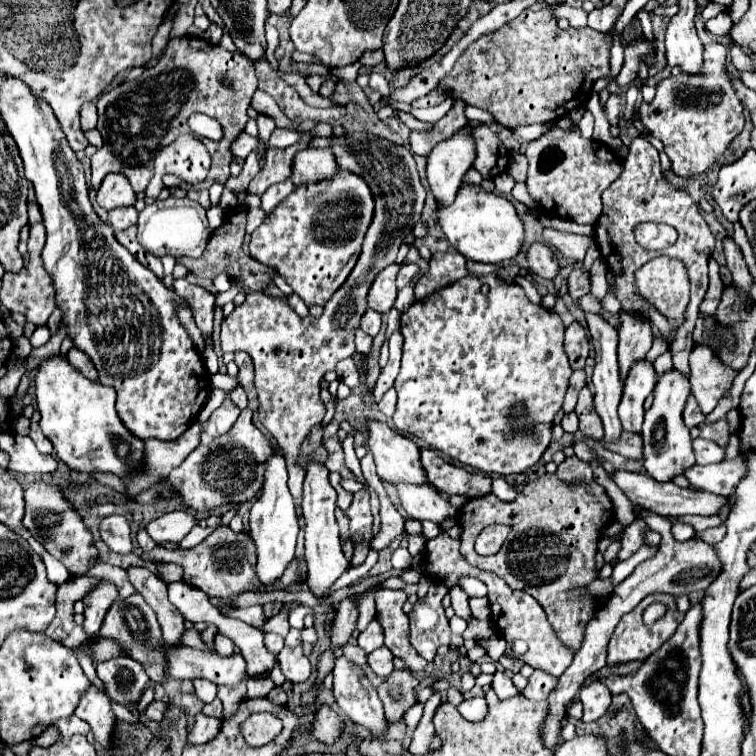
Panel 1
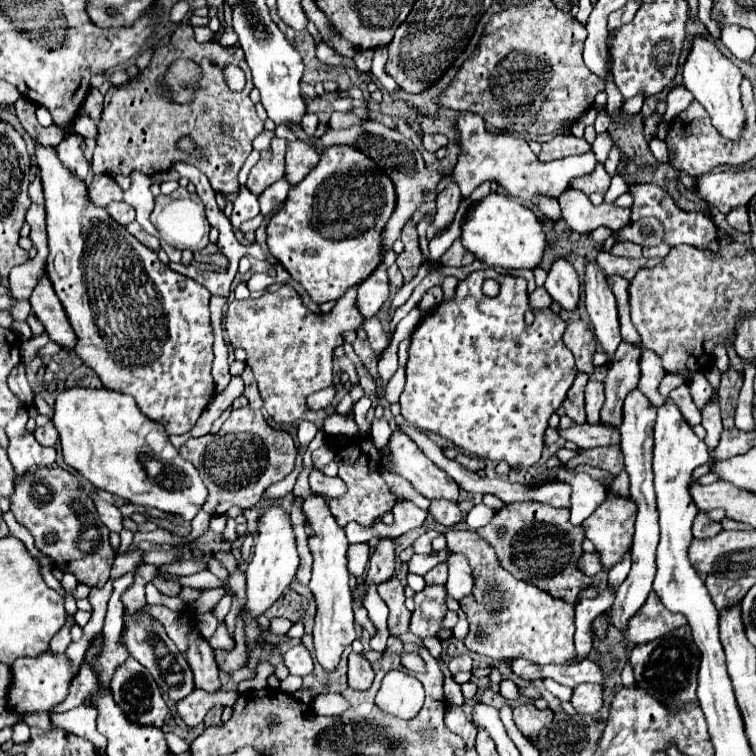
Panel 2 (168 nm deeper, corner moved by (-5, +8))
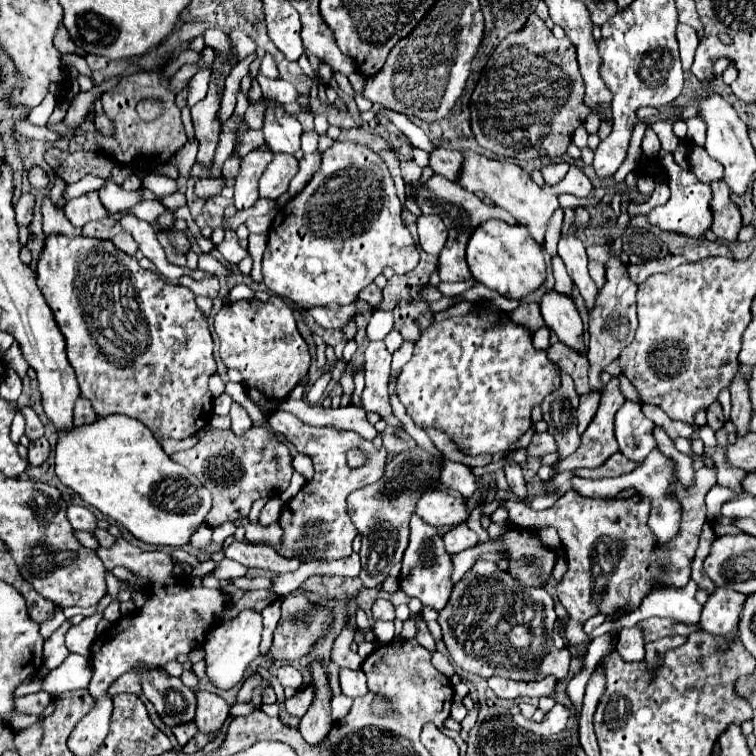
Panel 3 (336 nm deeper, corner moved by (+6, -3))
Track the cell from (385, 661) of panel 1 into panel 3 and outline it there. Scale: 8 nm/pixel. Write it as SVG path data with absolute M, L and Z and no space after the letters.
M346 625L342 629L342 633L334 639L330 661L336 663L338 667L350 667L350 669L360 669L362 667L360 655L356 655L356 651L350 649L350 643L354 639L354 633L356 633L356 629L352 629L350 625Z

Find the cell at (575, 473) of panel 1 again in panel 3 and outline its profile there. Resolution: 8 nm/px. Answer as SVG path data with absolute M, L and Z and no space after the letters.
M622 453L612 455L602 467L598 469L576 469L574 473L580 477L590 477L590 479L598 479L598 477L620 477L624 473L630 473L638 467L640 463L626 459Z

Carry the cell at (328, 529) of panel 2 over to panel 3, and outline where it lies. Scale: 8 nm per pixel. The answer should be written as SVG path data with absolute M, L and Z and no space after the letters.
M312 663L310 671L312 671L312 677L314 677L316 699L314 699L312 707L308 709L308 713L302 717L300 733L310 745L320 745L328 737L328 733L332 729L332 723L334 723L332 715L330 715L332 689L328 685L326 671L320 663Z

